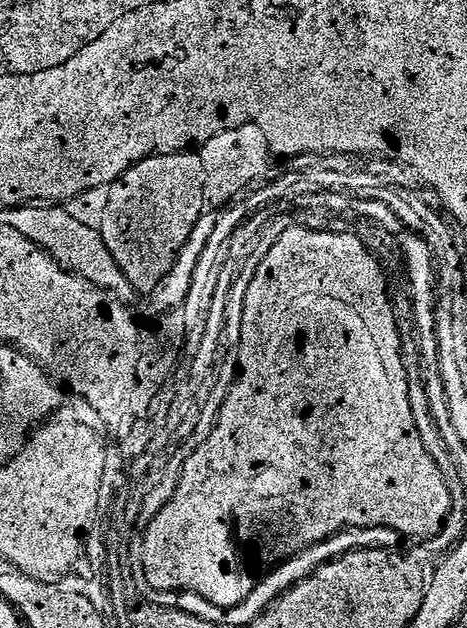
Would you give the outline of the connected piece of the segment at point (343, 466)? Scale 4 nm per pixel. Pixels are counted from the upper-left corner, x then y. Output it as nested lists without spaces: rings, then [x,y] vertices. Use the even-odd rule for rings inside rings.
[[[289,226],[281,234],[278,240],[268,250],[263,262],[255,270],[255,274],[250,277],[250,285],[247,286],[246,298],[243,300],[242,328],[240,352],[237,356],[236,375],[233,377],[231,385],[224,393],[221,405],[217,410],[217,425],[212,432],[212,436],[206,439],[206,443],[200,445],[196,453],[190,456],[185,466],[185,471],[181,477],[180,487],[176,489],[172,503],[164,508],[164,511],[157,515],[149,534],[146,536],[145,549],[145,571],[142,579],[147,582],[152,580],[165,580],[163,586],[167,589],[187,589],[191,586],[189,580],[249,580],[253,582],[262,575],[263,570],[282,561],[285,557],[295,555],[301,548],[309,547],[313,543],[326,539],[329,535],[339,531],[341,528],[359,526],[373,527],[380,526],[383,530],[394,528],[397,532],[402,532],[405,536],[433,536],[441,528],[441,523],[449,516],[449,484],[445,481],[445,476],[441,473],[441,468],[437,465],[435,457],[429,453],[429,448],[425,445],[425,440],[421,437],[421,432],[417,429],[417,420],[413,417],[413,404],[409,401],[409,384],[401,380],[401,368],[397,363],[401,360],[401,352],[397,347],[401,344],[401,336],[397,333],[397,316],[393,313],[393,304],[389,301],[389,296],[385,293],[387,288],[387,272],[380,259],[369,251],[365,243],[352,232],[320,232],[314,228],[302,228],[300,226]]]

